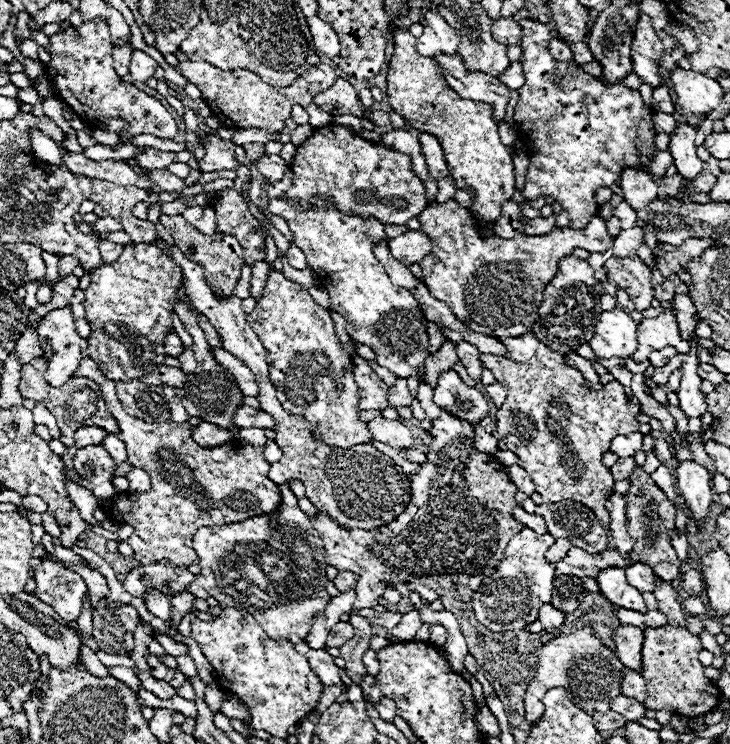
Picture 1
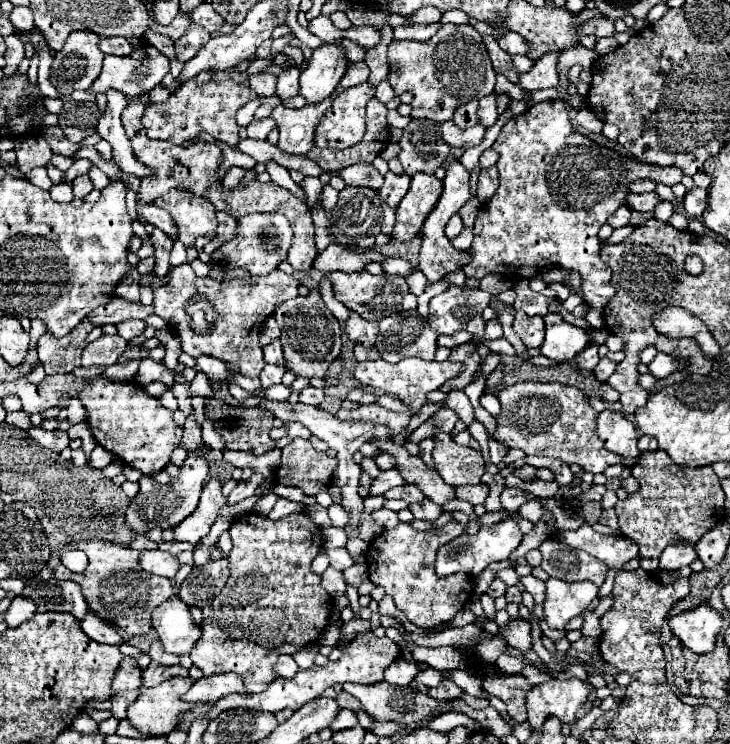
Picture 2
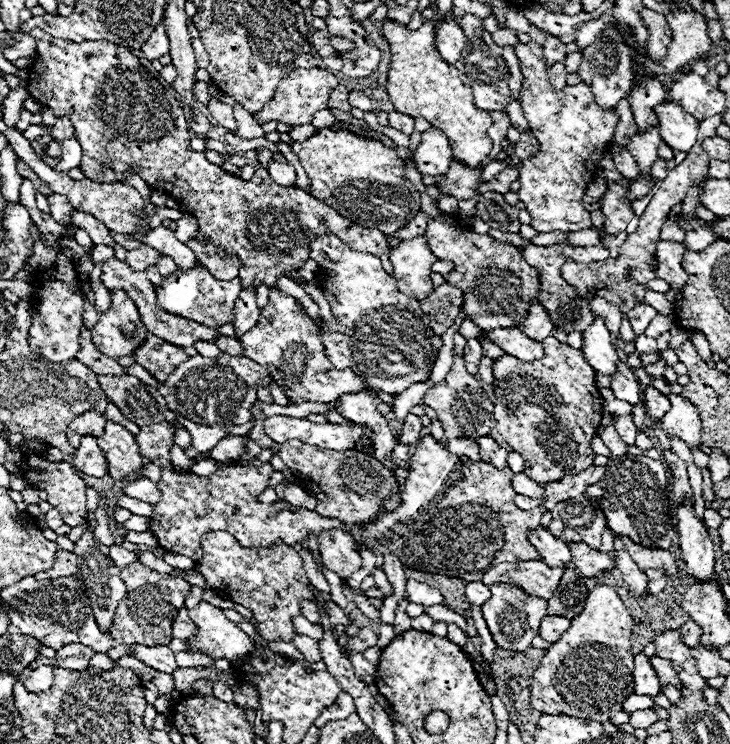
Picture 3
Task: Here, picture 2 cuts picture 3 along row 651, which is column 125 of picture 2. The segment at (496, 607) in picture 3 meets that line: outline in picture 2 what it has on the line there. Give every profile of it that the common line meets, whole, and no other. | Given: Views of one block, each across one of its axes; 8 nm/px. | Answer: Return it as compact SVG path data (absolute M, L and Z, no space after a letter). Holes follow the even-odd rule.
M204 452L190 454L180 468L180 476L174 478L170 484L161 485L152 476L140 478L140 492L130 500L124 516L124 524L136 532L136 534L148 534L150 530L166 530L178 526L186 516L190 516L196 510L200 490L204 482L208 480L208 462L202 458Z

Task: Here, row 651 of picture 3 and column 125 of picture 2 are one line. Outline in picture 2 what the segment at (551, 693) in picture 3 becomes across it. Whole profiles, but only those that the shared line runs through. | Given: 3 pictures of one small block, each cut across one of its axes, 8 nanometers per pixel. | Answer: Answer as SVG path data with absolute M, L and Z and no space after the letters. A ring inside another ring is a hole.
M92 538L86 544L80 542L80 546L76 546L76 550L82 550L88 556L88 566L82 574L72 574L70 570L66 570L60 556L52 556L52 566L48 564L38 578L42 578L42 580L58 578L58 580L78 582L82 586L82 594L84 594L90 610L94 610L100 618L116 622L130 636L146 634L150 630L150 612L156 606L160 606L162 602L172 598L172 594L174 594L172 582L168 578L152 576L146 570L142 570L140 562L138 562L138 550L124 548L124 546L118 546L118 544L112 544L106 540L98 540L98 538Z

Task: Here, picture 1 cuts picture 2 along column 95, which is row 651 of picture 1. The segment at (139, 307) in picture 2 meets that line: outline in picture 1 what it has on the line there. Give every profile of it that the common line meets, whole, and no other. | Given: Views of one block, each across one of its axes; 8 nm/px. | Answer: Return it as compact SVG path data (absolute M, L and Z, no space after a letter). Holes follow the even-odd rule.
M310 650L308 660L310 660L310 668L314 668L314 674L318 674L324 686L342 686L338 668L326 650Z

